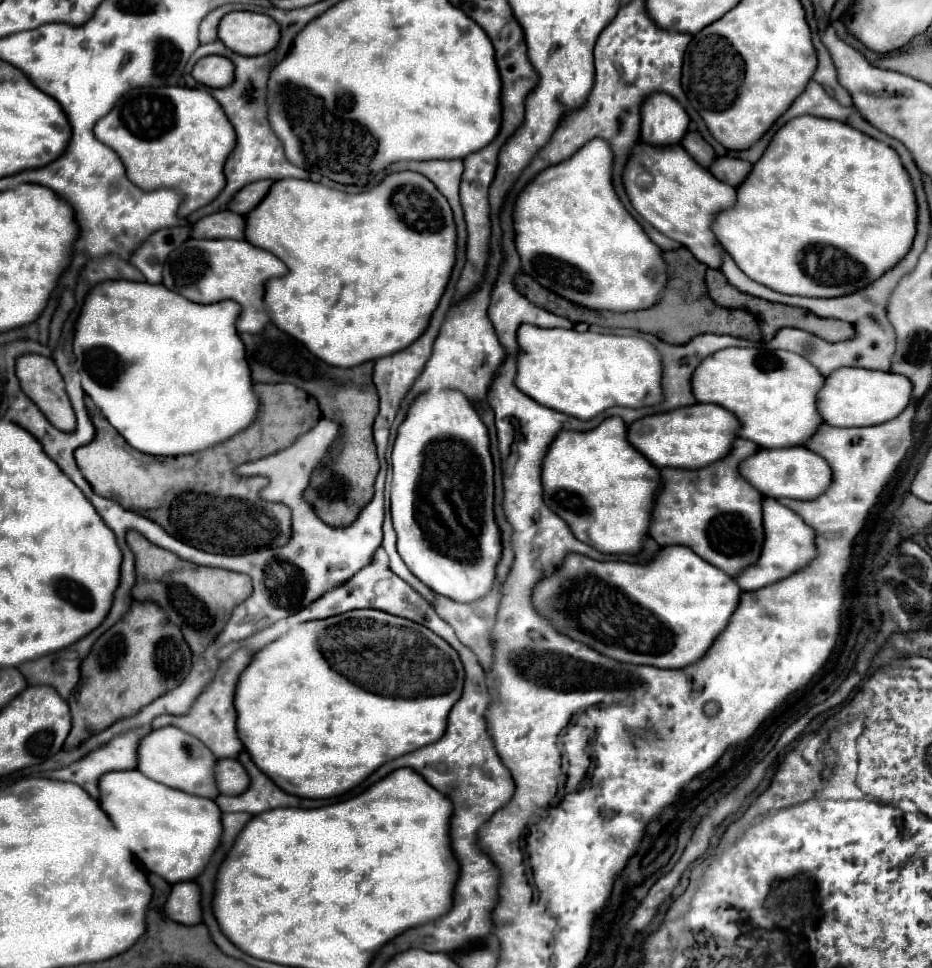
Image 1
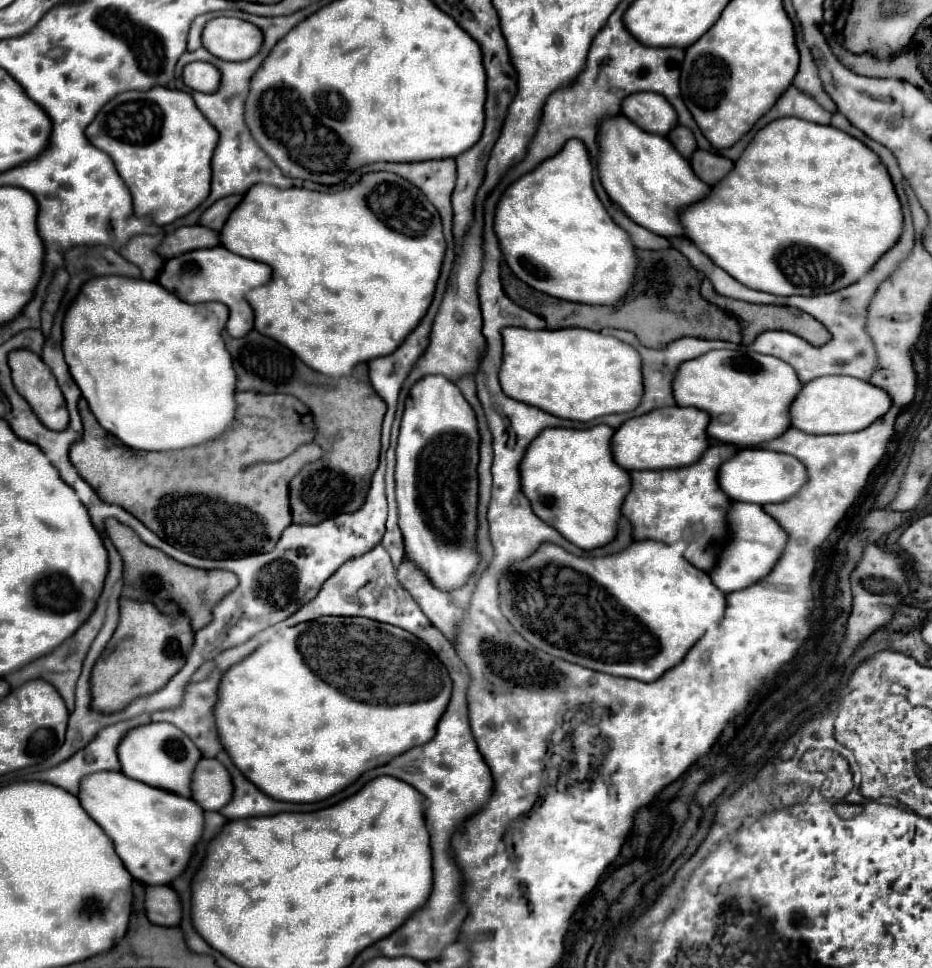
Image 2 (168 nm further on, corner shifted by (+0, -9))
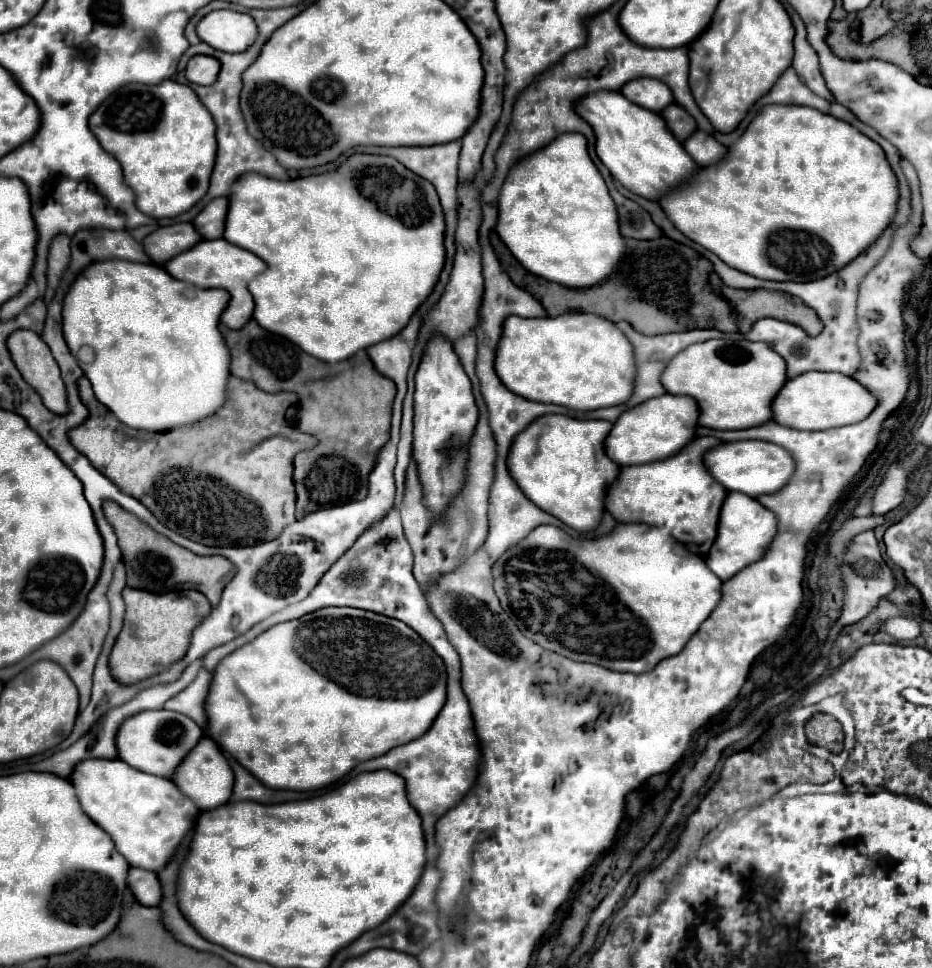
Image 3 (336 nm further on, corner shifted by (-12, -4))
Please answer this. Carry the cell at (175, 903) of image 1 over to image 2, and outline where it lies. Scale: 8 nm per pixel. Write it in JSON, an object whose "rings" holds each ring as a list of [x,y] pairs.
{"rings":[[[169,885],[145,887],[145,913],[155,925],[173,927],[181,921],[181,905],[177,893]]]}

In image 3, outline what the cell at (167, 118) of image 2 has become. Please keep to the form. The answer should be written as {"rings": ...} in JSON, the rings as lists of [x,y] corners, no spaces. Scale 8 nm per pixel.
{"rings":[[[163,80],[159,86],[127,84],[113,92],[89,118],[89,128],[101,146],[113,154],[125,174],[127,186],[135,190],[137,208],[153,218],[175,218],[193,208],[209,188],[209,174],[213,172],[213,158],[217,154],[217,138],[209,110],[197,102],[193,88],[175,80]]]}

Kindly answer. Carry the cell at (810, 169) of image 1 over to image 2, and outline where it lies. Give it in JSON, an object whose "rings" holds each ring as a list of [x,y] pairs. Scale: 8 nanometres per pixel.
{"rings":[[[781,117],[767,123],[763,129],[755,133],[755,137],[741,153],[741,157],[735,161],[733,169],[719,183],[711,187],[705,199],[679,209],[679,221],[683,227],[683,235],[687,239],[691,239],[709,259],[713,259],[717,267],[729,271],[729,275],[733,275],[739,283],[747,285],[749,289],[775,293],[775,295],[821,295],[829,291],[839,291],[841,287],[855,283],[865,271],[869,271],[869,267],[873,267],[873,263],[887,251],[887,247],[897,243],[897,235],[901,235],[901,227],[903,227],[903,213],[885,165],[867,145],[863,145],[855,137],[831,125],[817,125],[799,117]]]}

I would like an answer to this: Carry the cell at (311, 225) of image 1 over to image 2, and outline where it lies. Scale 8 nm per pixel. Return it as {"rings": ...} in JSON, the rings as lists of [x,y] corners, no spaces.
{"rings":[[[387,171],[367,173],[355,185],[351,185],[343,191],[337,191],[337,193],[309,191],[303,187],[277,189],[273,185],[257,183],[255,187],[249,187],[249,191],[243,195],[241,203],[229,215],[229,221],[225,221],[225,225],[219,233],[219,243],[225,249],[229,249],[231,253],[261,261],[273,269],[269,283],[255,287],[245,295],[245,299],[251,305],[253,315],[255,315],[255,329],[261,335],[267,335],[267,337],[275,339],[277,343],[281,343],[283,347],[291,349],[307,367],[311,367],[323,375],[329,375],[329,377],[345,375],[357,363],[365,363],[367,359],[377,359],[381,355],[389,355],[397,349],[397,343],[401,343],[401,339],[405,339],[405,335],[413,329],[413,325],[417,325],[421,321],[421,317],[425,315],[425,311],[433,299],[435,283],[437,283],[443,255],[445,255],[443,227],[441,227],[441,217],[439,217],[437,209],[417,187],[413,187],[413,183],[409,183],[407,179],[403,179],[395,173],[387,173]]]}

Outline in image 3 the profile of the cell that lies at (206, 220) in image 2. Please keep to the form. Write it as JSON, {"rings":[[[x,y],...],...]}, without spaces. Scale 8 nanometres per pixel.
{"rings":[[[215,198],[197,214],[195,226],[205,240],[215,240],[215,238],[223,236],[227,208],[229,208],[227,198]]]}

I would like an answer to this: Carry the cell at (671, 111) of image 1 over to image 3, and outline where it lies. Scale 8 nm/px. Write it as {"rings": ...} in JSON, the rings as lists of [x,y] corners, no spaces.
{"rings":[[[637,78],[633,82],[627,82],[627,86],[621,88],[621,92],[633,104],[657,114],[663,112],[669,104],[673,104],[673,92],[669,90],[669,86],[653,78]]]}

